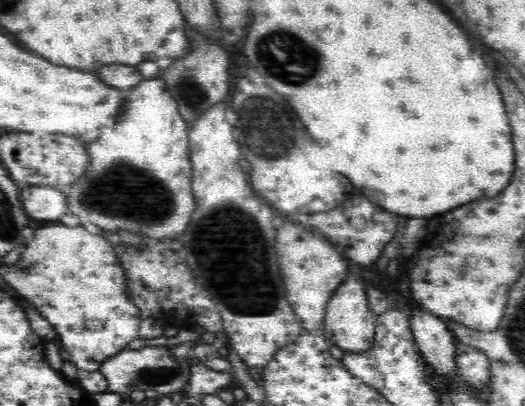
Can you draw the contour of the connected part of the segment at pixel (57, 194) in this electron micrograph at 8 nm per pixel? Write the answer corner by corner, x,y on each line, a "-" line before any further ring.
28,186
20,189
23,211
36,221
57,222
67,210
66,195
56,186

